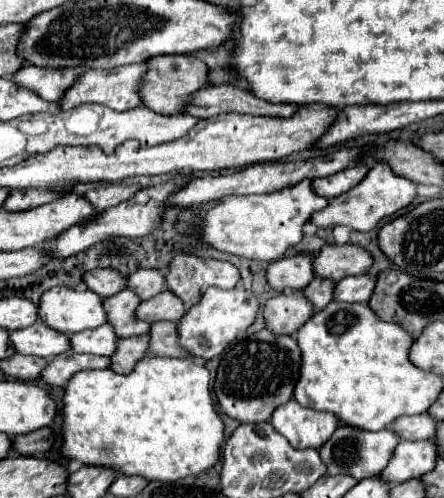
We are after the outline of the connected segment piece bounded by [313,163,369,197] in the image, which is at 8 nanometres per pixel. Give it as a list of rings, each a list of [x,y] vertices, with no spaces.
[[[359,163],[357,167],[351,167],[347,171],[339,171],[331,177],[321,177],[313,181],[313,191],[323,195],[323,197],[337,197],[349,189],[353,189],[365,175],[367,175],[369,167]]]

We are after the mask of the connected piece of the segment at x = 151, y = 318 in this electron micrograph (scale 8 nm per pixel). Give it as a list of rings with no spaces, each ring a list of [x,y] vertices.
[[[163,291],[163,293],[151,297],[149,301],[141,301],[141,305],[135,311],[135,315],[141,321],[147,321],[147,323],[155,323],[155,321],[173,321],[173,323],[177,323],[183,313],[185,313],[183,303],[175,295],[171,295],[169,291]]]

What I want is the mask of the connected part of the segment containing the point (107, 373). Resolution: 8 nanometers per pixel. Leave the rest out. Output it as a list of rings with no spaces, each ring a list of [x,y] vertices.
[[[147,355],[129,375],[119,375],[111,369],[75,373],[65,385],[61,435],[61,459],[111,467],[123,475],[139,475],[147,481],[177,481],[213,467],[223,443],[223,421],[215,413],[209,393],[209,371],[203,365],[197,365],[191,357],[169,359]]]

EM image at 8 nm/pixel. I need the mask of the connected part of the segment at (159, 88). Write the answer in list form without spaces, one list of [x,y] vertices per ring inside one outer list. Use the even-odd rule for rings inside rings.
[[[159,55],[155,59],[149,59],[149,71],[145,75],[145,87],[141,89],[141,99],[143,105],[153,109],[155,113],[179,115],[185,113],[189,99],[205,85],[209,85],[209,69],[201,59],[193,55]]]

